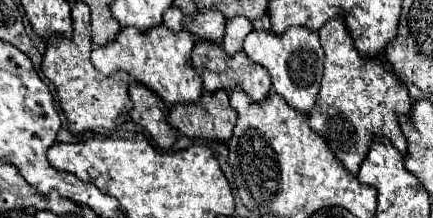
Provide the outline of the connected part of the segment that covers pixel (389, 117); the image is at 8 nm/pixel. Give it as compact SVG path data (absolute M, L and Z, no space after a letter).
M328 20L318 34L326 60L318 100L312 114L308 114L310 128L324 138L338 162L352 176L358 174L374 136L386 136L392 146L406 156L406 138L398 122L400 116L408 116L412 110L406 86L388 72L380 60L366 60L358 54L342 20Z

